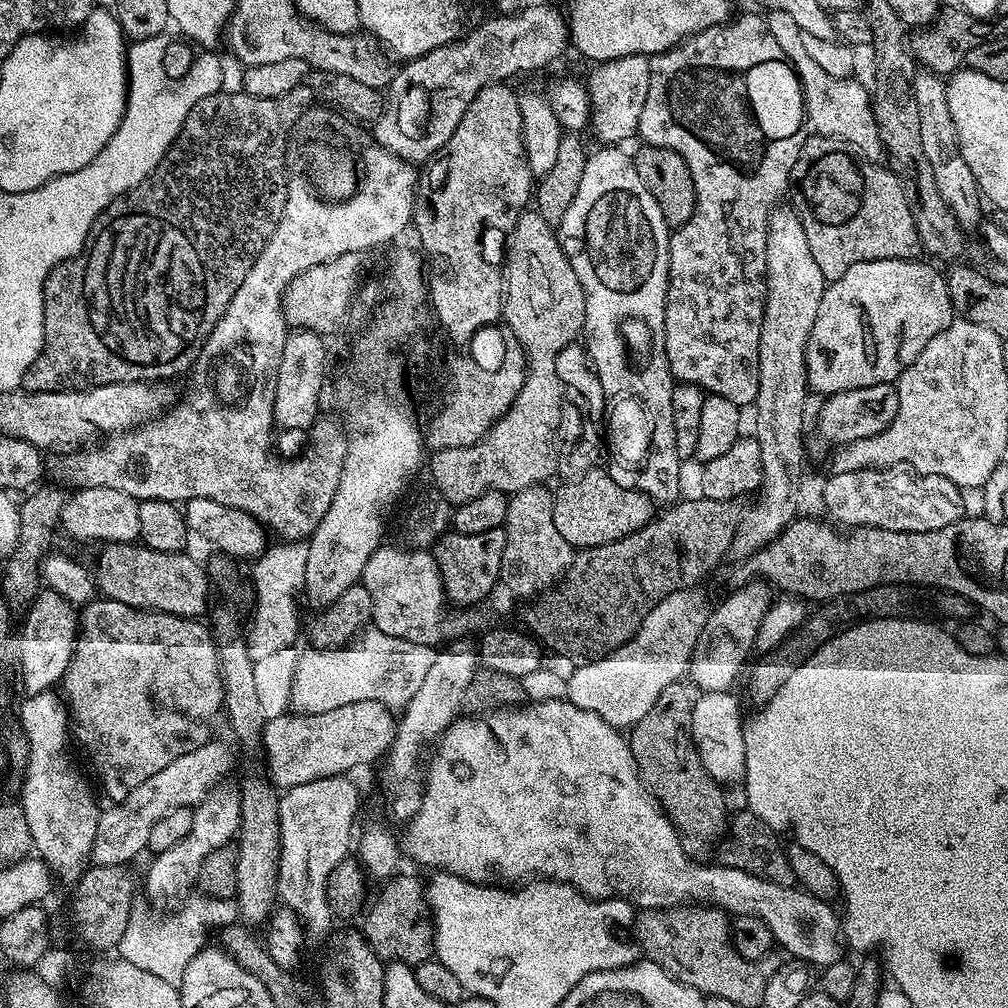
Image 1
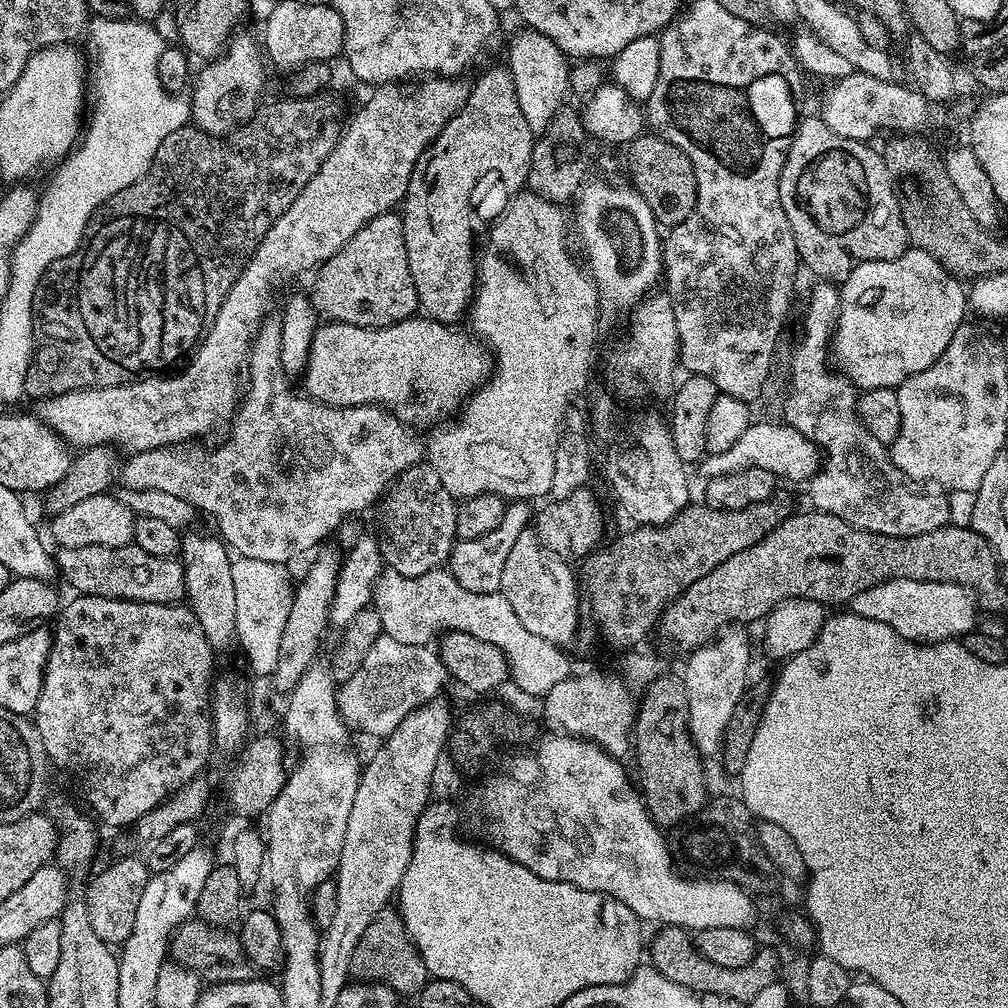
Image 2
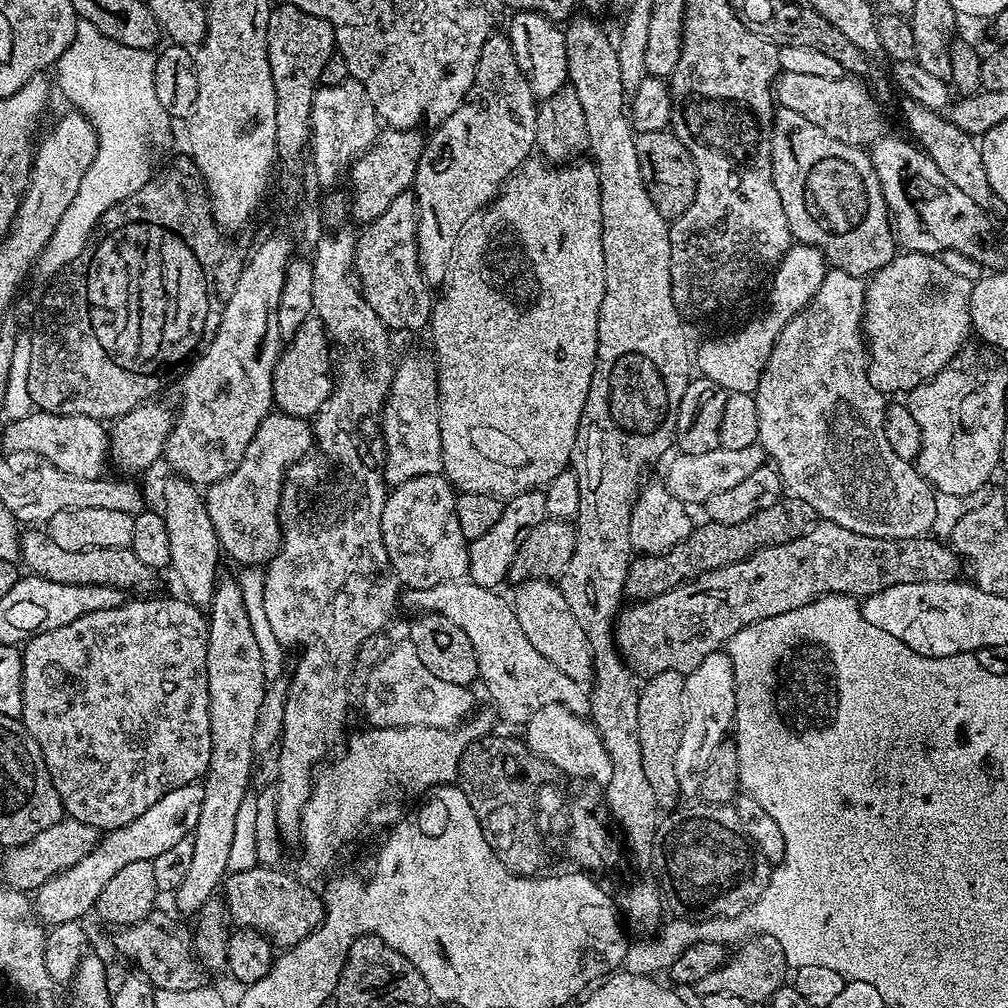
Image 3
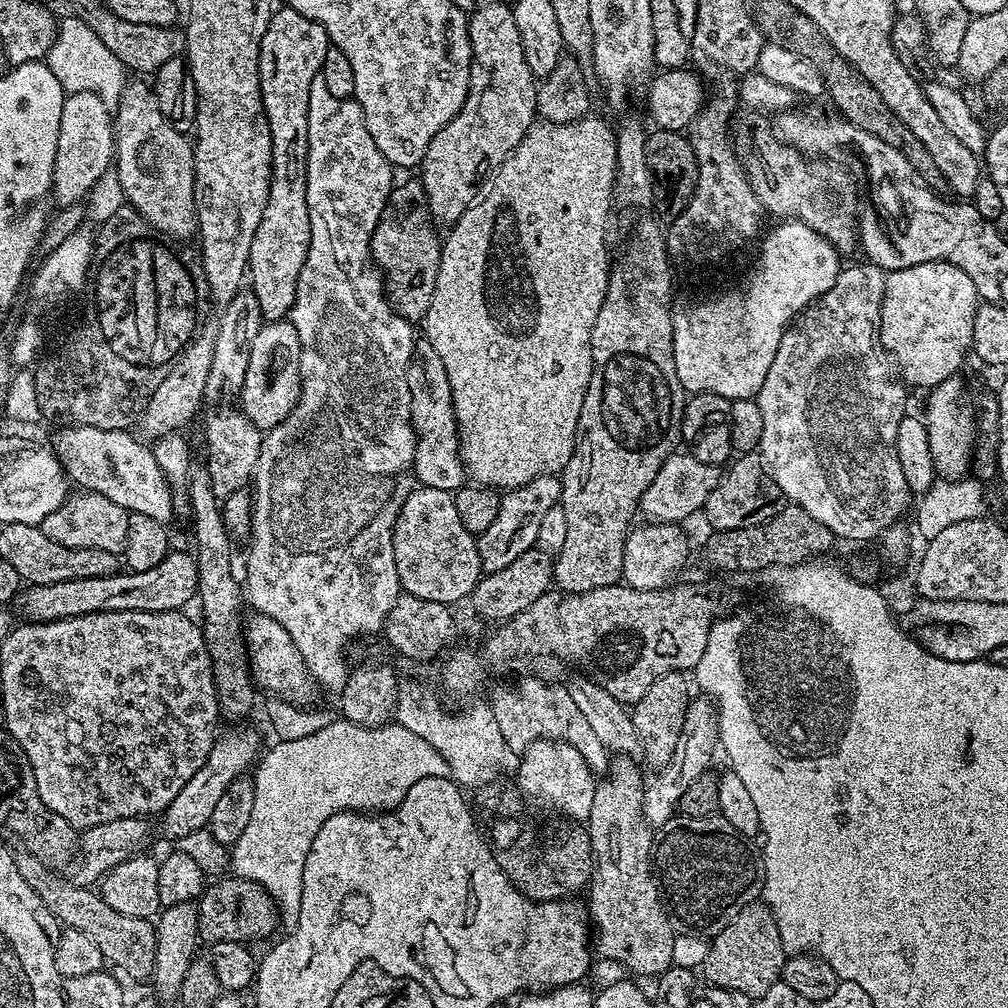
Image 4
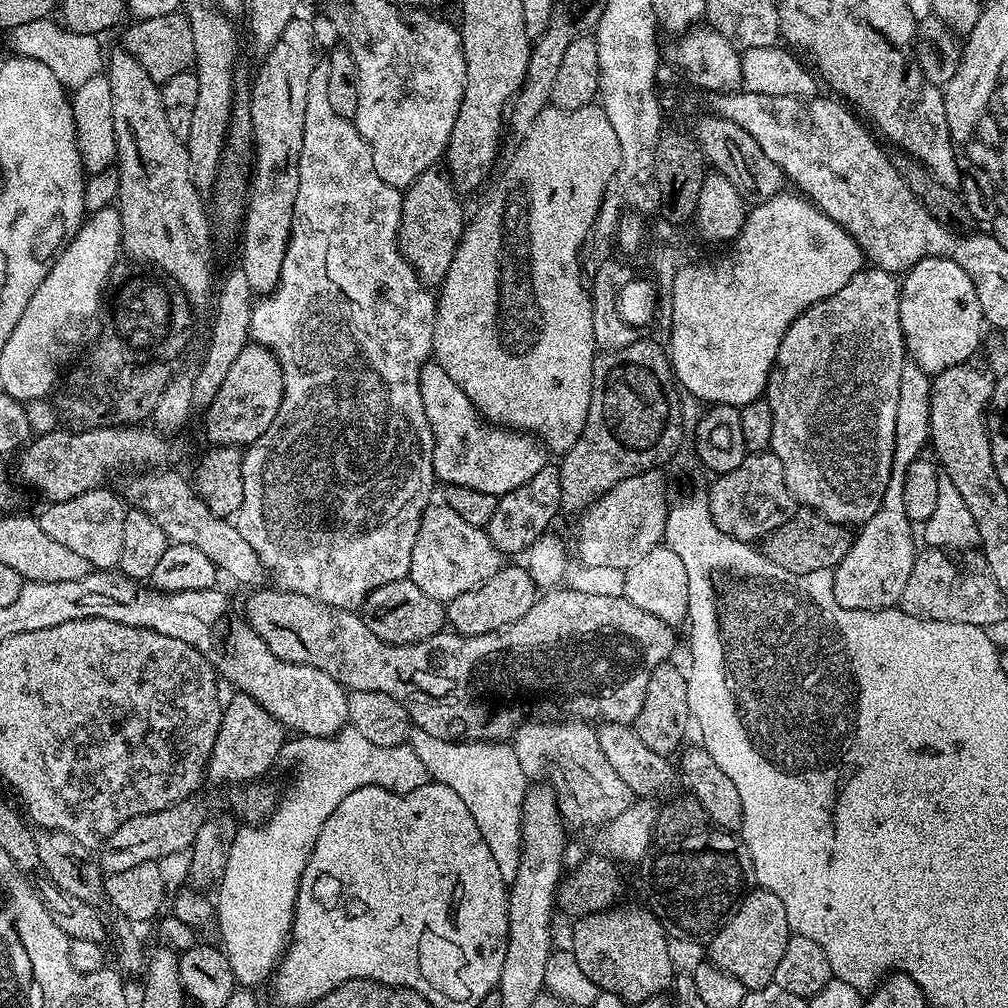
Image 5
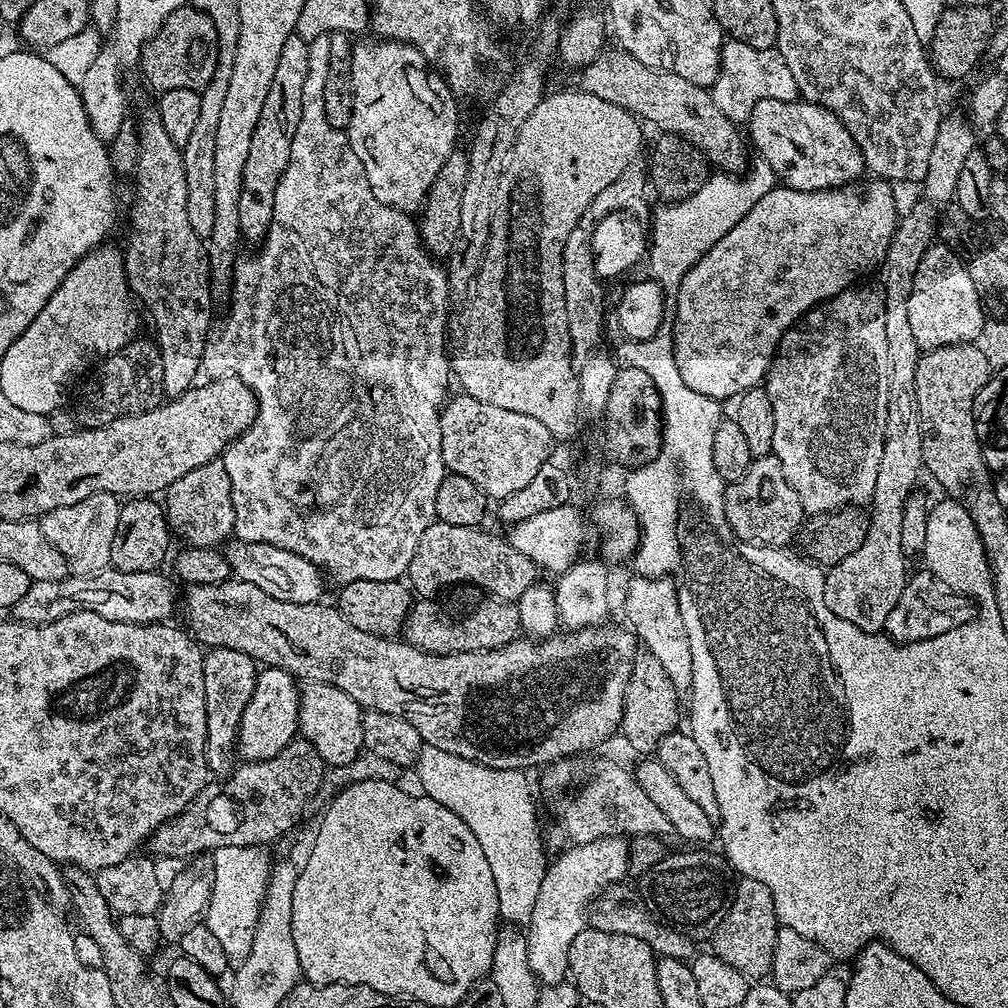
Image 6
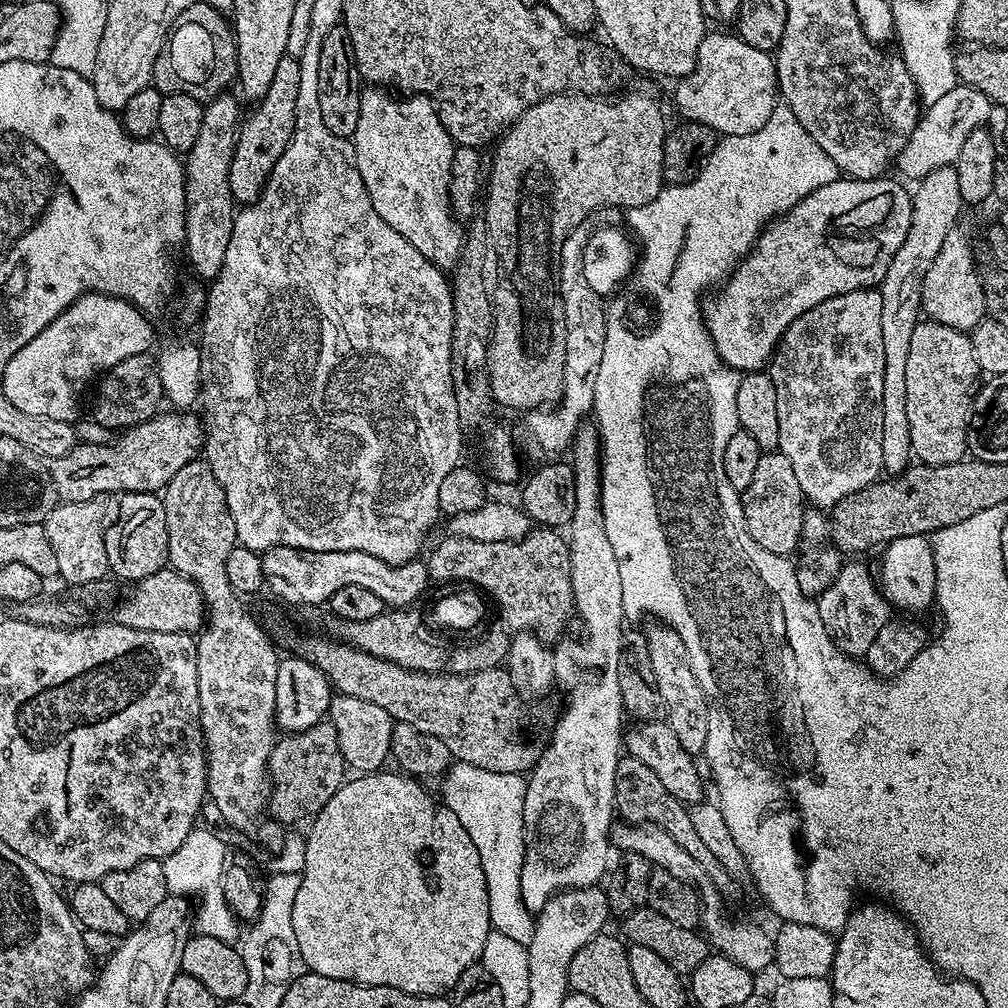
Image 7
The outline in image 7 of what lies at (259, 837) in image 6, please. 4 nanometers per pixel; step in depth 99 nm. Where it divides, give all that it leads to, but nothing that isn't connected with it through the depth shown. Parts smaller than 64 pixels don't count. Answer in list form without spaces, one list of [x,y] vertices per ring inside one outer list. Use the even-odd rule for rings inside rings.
[[[321,722],[310,726],[310,730],[281,735],[273,744],[268,759],[270,791],[267,811],[283,826],[289,826],[295,820],[307,821],[315,817],[346,782],[344,772],[344,756],[340,752],[337,734],[331,722]]]

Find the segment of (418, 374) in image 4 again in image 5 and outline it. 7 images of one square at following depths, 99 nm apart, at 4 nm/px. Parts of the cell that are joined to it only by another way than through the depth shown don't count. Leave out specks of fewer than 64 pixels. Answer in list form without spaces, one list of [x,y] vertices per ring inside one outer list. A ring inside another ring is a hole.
[[[429,362],[422,366],[420,389],[422,410],[426,410],[426,422],[430,422],[430,430],[434,434],[434,474],[441,485],[466,486],[470,490],[482,490],[482,494],[494,494],[499,498],[530,482],[530,478],[534,478],[534,474],[538,474],[538,470],[549,463],[550,453],[535,435],[488,423],[470,402],[470,398],[466,398],[458,382],[454,382],[454,378],[450,378],[450,374],[446,374],[440,364]]]

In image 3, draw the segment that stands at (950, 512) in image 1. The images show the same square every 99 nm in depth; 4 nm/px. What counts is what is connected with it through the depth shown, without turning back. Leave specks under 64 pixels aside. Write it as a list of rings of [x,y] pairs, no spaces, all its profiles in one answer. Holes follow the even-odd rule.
[[[829,267],[822,278],[822,286],[796,316],[786,322],[786,326],[778,334],[772,347],[770,358],[760,375],[760,381],[755,390],[756,405],[758,406],[759,445],[764,448],[767,459],[771,461],[780,478],[783,487],[791,495],[802,498],[820,520],[829,520],[838,526],[846,526],[846,530],[854,530],[854,534],[866,534],[874,538],[914,538],[933,531],[936,522],[937,493],[931,484],[920,475],[915,463],[898,458],[893,447],[886,440],[884,433],[884,416],[886,409],[885,393],[879,392],[868,377],[868,349],[864,334],[864,289],[865,281],[854,274],[846,274],[846,270]]]

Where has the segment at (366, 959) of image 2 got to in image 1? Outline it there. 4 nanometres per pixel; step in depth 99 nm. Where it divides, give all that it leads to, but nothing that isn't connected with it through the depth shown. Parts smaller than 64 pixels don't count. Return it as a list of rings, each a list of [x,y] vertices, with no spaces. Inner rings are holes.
[[[396,874],[385,883],[384,889],[364,916],[362,935],[374,954],[385,962],[415,966],[424,964],[434,952],[434,929],[426,903],[426,888],[412,876]]]

